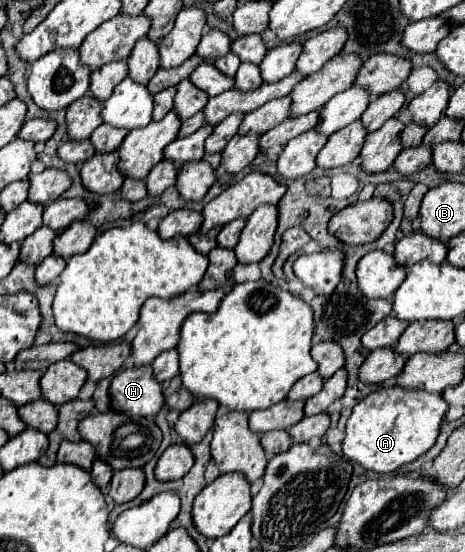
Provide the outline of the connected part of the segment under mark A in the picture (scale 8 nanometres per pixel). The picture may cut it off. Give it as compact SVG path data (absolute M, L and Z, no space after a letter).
M381 387L353 409L345 429L343 453L349 461L359 463L367 471L393 473L435 445L445 409L447 405L439 393Z

